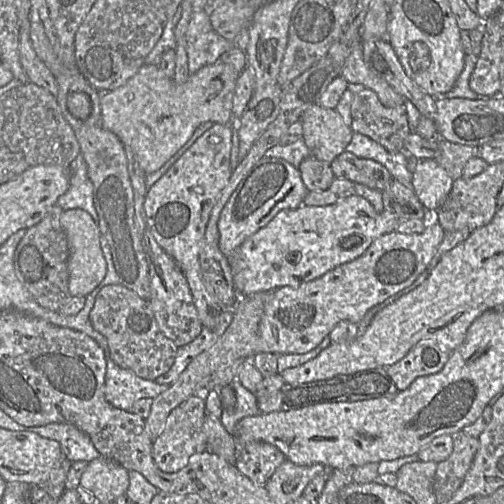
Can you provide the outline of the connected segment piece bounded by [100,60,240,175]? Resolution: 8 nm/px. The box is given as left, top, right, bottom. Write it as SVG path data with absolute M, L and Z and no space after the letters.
M221 60L206 65L192 74L185 83L176 84L167 78L158 65L143 64L124 85L101 94L101 126L128 145L146 175L159 170L205 122L230 124L233 121L233 97L240 73Z

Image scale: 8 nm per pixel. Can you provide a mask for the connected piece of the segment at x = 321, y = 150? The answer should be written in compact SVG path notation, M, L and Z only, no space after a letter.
M315 104L305 111L301 117L301 122L303 139L311 155L329 164L346 150L354 133L335 108L324 108L319 104Z

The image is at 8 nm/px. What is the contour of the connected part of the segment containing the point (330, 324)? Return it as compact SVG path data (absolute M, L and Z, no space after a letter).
M428 220L422 233L404 234L394 231L382 235L359 258L298 287L284 286L274 290L265 302L259 323L260 337L268 344L268 352L264 353L304 354L316 348L339 322L359 323L369 309L411 285L427 269L444 237L442 226L436 220Z

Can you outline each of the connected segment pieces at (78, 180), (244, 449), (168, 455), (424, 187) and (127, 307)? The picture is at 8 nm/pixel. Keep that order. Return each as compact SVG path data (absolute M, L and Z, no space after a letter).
M80 152L69 167L69 188L57 204L63 210L80 208L88 212L98 225L99 218L93 202L93 183L88 176L87 163Z
M251 441L239 444L235 466L255 485L265 487L285 458L285 455L274 445Z
M202 393L194 394L170 412L163 431L152 443L152 457L160 470L166 473L177 472L187 465L191 457L207 449L205 416L205 395Z
M434 159L414 162L412 189L423 207L436 212L452 190L454 179Z
M121 284L103 287L90 312L90 321L94 329L107 339L110 356L120 367L133 371L141 378L155 380L173 365L178 347L159 330L148 301L141 298L135 291Z

